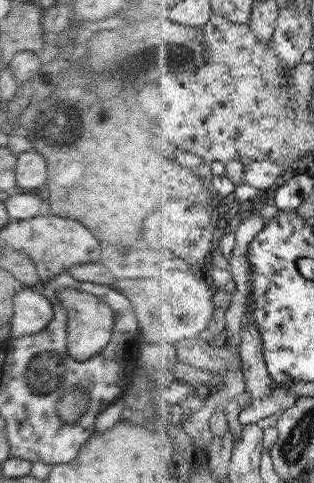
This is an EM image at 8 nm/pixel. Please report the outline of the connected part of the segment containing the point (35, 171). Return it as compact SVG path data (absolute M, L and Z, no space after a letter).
M37 150L17 155L16 181L19 188L39 188L47 183L47 163Z

